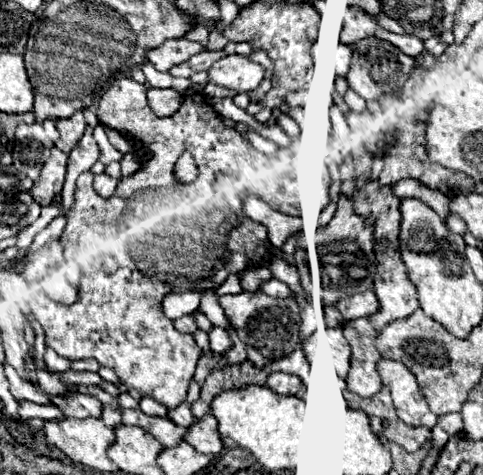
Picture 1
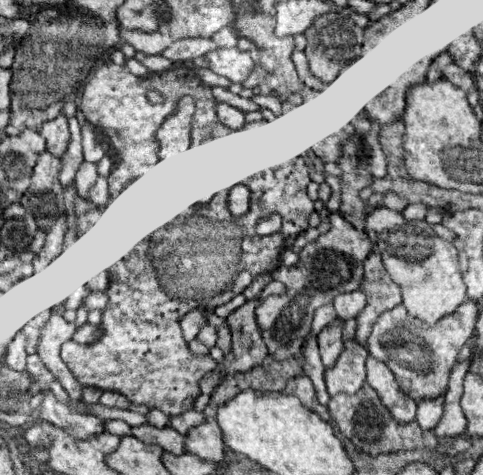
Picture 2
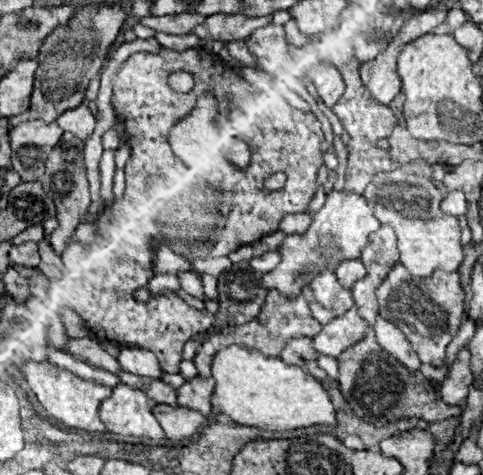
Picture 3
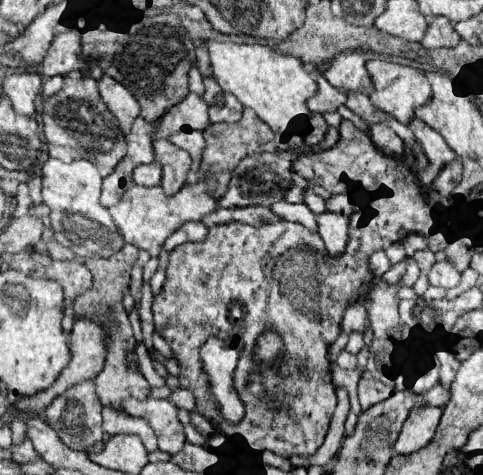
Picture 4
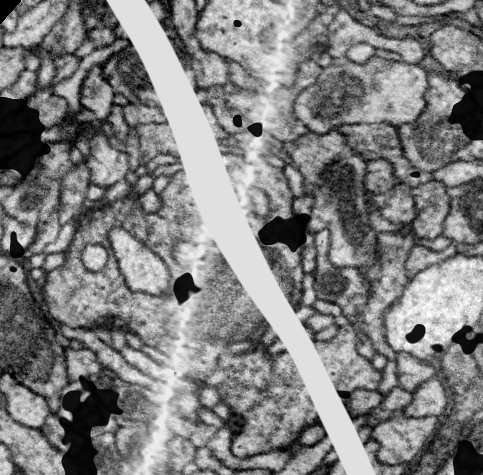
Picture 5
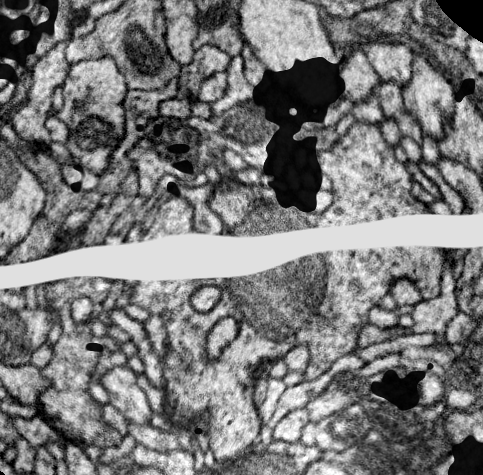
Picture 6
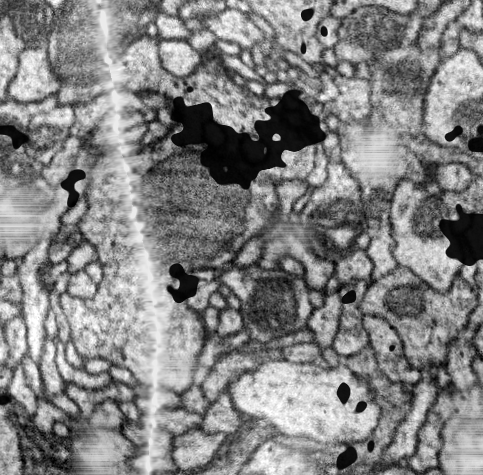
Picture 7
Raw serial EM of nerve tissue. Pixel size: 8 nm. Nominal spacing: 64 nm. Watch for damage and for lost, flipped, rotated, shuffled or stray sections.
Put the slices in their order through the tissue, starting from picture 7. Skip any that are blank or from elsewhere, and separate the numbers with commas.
7, 1, 6, 2, 5, 3, 4

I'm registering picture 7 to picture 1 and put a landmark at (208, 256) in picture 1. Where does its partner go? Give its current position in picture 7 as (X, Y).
(222, 232)

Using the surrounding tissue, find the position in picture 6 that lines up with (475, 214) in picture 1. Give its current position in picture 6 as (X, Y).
(34, 125)

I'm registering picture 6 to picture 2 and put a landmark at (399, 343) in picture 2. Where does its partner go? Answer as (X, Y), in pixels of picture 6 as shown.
(147, 61)

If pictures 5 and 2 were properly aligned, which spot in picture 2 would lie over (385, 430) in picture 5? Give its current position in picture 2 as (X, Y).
(129, 442)

